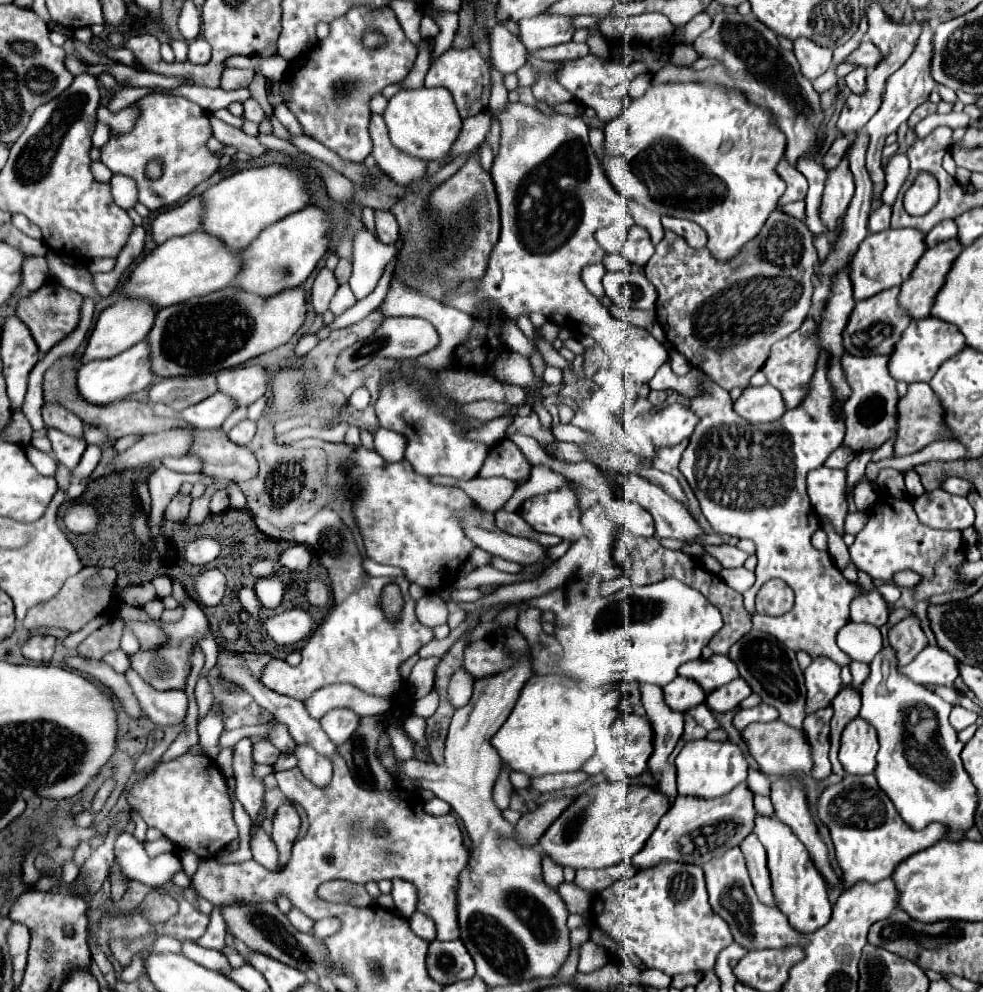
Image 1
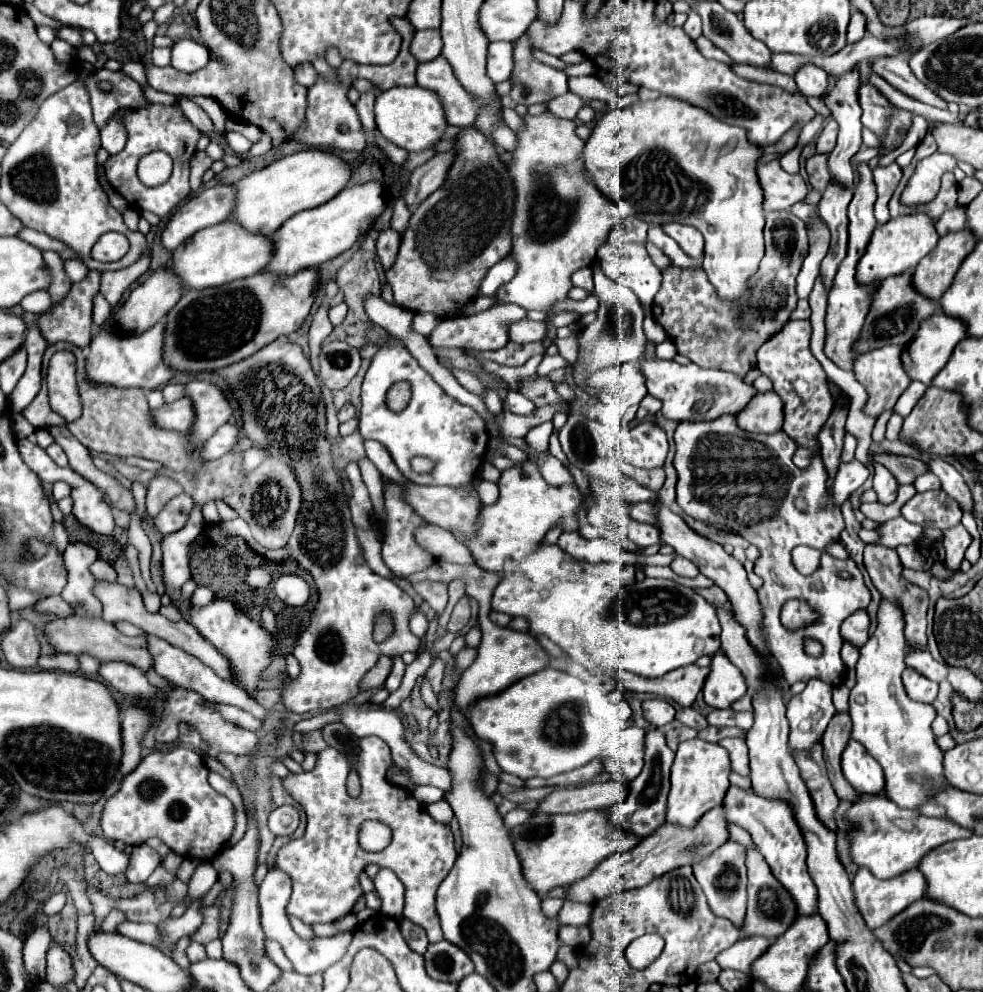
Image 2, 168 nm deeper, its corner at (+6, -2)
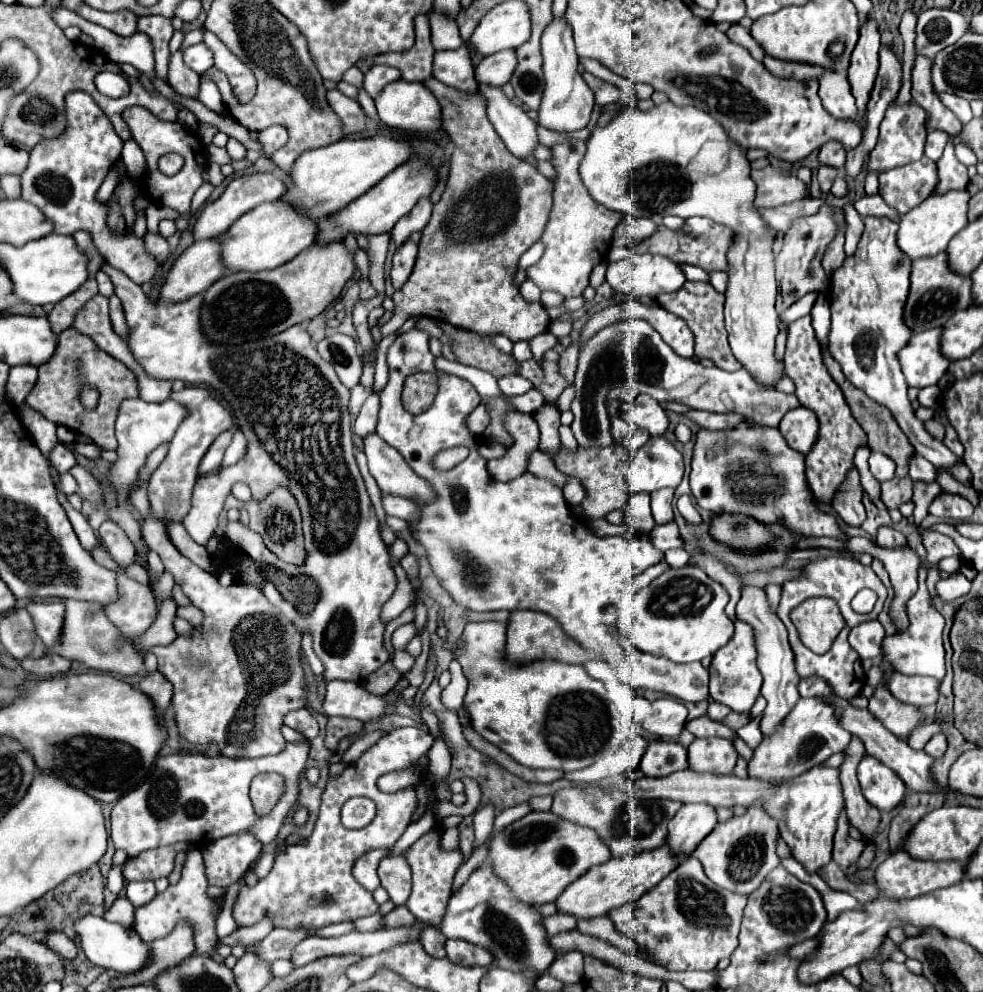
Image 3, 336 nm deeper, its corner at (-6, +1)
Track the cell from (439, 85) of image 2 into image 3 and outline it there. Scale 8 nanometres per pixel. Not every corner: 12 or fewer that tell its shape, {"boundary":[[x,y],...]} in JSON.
{"boundary":[[465,45],[437,51],[433,77],[463,93],[477,91]]}

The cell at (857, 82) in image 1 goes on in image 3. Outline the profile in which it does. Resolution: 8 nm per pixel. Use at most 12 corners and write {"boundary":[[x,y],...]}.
{"boundary":[[913,99],[889,103],[867,171],[923,157],[927,115]]}

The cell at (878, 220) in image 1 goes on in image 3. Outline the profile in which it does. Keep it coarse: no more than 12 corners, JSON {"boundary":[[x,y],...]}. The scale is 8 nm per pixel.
{"boundary":[[921,157],[879,175],[879,195],[899,215],[927,199],[937,167]]}

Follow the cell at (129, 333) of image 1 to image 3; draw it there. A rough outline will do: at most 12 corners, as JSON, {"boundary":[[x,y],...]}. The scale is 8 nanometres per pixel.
{"boundary":[[217,239],[195,241],[159,291],[181,303],[207,291],[225,269]]}

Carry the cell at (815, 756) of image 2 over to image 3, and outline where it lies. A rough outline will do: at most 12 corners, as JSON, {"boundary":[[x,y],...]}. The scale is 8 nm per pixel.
{"boundary":[[845,811],[837,821],[833,861],[841,867],[855,863],[865,849],[849,835]]}

